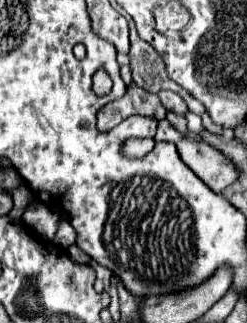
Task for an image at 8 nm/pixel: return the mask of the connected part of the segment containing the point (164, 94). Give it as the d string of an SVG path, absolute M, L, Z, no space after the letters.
M161 90L161 92L159 92L159 98L161 98L161 104L163 104L167 110L171 110L171 112L175 112L175 114L185 114L185 112L187 112L187 104L183 102L183 98L181 98L179 94L175 94L175 92L171 92L171 90Z

